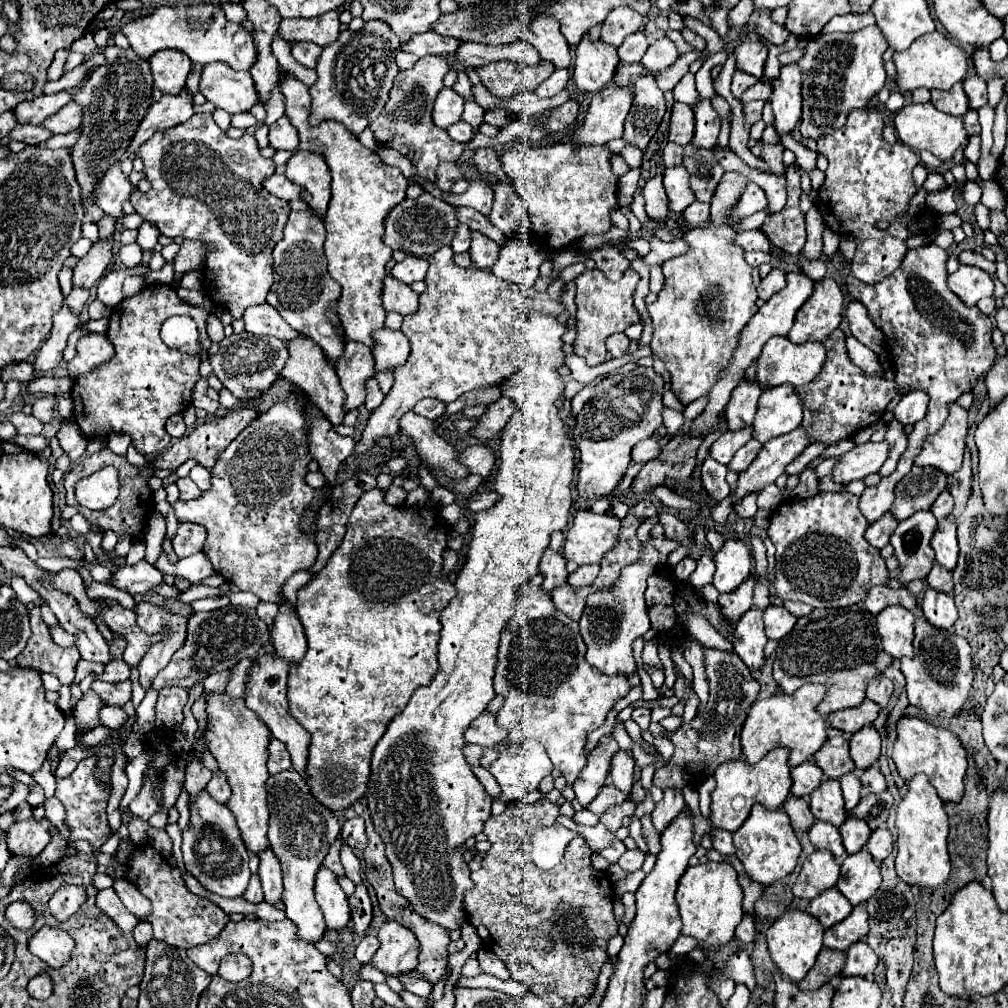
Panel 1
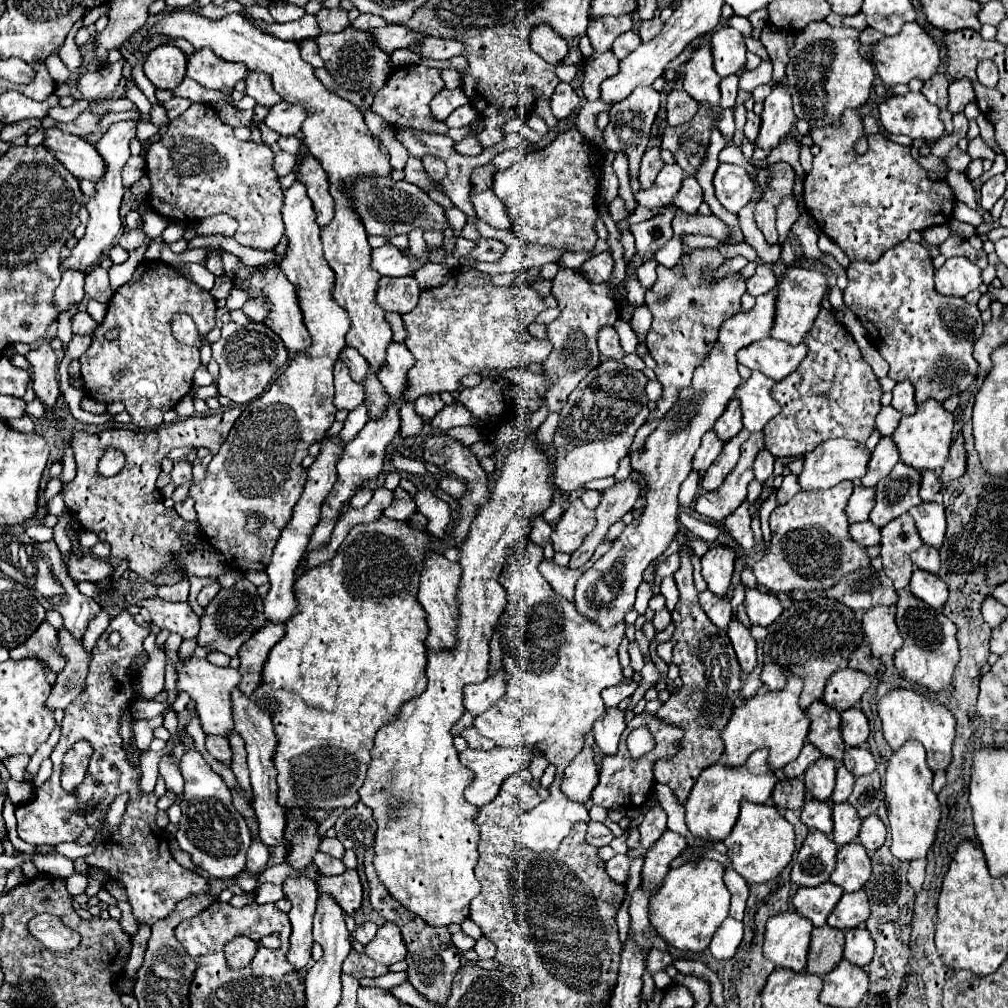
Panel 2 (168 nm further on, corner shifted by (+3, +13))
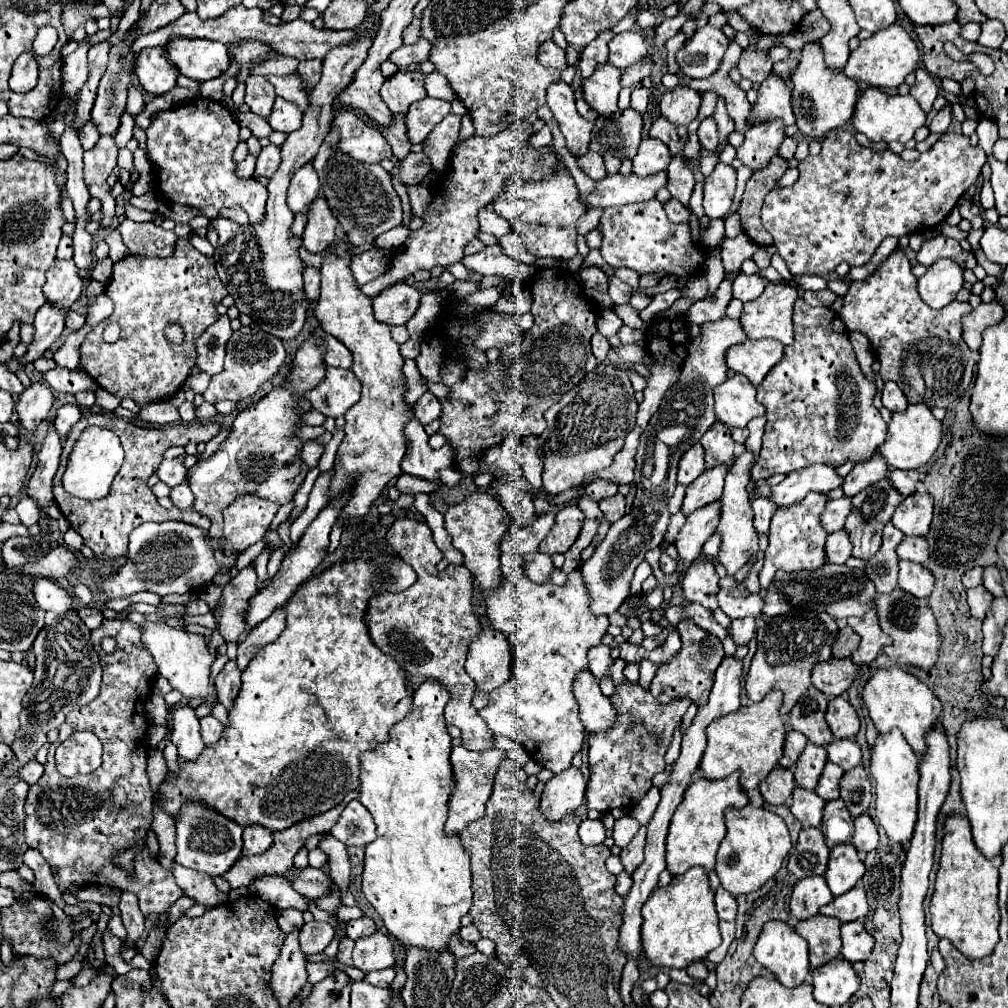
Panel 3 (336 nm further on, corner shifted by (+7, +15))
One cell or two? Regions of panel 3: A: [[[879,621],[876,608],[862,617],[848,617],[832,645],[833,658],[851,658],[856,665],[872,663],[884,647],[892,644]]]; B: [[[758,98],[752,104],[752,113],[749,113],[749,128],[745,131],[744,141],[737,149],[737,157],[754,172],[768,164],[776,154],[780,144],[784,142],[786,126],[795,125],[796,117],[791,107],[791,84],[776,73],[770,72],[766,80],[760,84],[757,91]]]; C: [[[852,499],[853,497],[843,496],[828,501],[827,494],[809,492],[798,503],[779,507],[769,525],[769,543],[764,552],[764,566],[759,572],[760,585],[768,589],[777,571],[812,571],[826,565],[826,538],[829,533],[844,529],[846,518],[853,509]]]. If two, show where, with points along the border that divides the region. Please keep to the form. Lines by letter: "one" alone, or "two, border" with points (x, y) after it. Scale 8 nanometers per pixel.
A: two, border (845, 624), (860, 638), (859, 645), (851, 654), (851, 657)
B: two, border (750, 125), (771, 118), (780, 119), (786, 125)
C: two, border (828, 501), (820, 516), (820, 522), (828, 533)

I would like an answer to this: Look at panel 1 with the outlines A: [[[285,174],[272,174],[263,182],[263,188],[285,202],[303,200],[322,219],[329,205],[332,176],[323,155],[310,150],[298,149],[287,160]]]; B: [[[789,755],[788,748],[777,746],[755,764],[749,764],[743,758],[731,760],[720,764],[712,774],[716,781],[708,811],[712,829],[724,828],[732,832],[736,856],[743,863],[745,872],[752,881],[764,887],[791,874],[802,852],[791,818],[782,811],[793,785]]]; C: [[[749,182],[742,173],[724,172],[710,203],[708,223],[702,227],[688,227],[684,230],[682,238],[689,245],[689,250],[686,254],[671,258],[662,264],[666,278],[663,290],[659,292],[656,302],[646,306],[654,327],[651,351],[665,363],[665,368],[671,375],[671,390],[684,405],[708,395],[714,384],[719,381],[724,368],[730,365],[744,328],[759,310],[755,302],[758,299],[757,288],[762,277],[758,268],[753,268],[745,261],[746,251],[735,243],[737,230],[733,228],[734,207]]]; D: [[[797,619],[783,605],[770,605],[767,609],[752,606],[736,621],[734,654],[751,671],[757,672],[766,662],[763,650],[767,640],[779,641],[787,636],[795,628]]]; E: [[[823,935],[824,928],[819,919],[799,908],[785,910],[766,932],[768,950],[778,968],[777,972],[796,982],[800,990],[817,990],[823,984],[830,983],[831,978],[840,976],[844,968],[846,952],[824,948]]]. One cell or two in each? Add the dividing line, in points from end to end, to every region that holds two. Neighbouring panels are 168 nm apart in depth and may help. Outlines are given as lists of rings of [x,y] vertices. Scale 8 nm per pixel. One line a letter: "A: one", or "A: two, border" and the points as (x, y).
A: two, border (283, 175), (299, 186), (302, 190), (302, 199)
B: two, border (781, 809), (769, 809), (758, 802), (750, 809), (746, 818), (732, 833)
C: one
D: two, border (764, 609), (762, 621), (764, 634), (768, 638)
E: two, border (823, 947), (818, 952), (814, 963), (806, 974), (796, 982)

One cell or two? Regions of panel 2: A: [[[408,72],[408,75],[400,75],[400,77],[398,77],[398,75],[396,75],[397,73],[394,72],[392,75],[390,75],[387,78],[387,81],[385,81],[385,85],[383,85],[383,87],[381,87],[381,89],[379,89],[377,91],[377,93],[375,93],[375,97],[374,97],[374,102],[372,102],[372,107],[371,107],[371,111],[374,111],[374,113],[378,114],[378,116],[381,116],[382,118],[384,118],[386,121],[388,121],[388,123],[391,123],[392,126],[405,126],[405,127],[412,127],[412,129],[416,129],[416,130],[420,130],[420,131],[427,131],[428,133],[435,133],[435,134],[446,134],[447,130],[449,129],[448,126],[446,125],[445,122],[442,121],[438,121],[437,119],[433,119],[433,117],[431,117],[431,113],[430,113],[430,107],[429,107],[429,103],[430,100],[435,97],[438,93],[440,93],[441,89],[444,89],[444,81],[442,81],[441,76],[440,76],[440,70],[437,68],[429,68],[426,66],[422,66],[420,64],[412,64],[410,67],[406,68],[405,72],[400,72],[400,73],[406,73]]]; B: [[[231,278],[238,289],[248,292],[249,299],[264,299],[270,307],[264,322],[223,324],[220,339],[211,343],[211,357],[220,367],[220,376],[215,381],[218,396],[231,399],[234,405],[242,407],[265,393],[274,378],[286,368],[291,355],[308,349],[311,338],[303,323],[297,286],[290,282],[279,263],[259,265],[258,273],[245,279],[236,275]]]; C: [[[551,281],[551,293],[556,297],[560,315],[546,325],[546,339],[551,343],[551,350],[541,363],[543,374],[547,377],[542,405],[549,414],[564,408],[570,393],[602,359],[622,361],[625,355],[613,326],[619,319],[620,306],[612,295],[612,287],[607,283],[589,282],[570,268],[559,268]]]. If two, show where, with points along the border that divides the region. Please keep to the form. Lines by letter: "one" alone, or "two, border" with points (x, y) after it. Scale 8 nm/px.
A: one
B: two, border (262, 322), (282, 341), (290, 356)
C: two, border (612, 326), (610, 324), (605, 325), (596, 336), (598, 351), (602, 358)

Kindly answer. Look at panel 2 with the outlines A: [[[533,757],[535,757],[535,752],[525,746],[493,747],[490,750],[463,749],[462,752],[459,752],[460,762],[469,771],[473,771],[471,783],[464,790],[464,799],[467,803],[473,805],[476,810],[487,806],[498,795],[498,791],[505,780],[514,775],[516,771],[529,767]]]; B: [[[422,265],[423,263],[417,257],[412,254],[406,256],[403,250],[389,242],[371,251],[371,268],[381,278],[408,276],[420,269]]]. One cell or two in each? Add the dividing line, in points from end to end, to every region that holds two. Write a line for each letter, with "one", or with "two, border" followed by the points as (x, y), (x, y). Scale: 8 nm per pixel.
A: one
B: one

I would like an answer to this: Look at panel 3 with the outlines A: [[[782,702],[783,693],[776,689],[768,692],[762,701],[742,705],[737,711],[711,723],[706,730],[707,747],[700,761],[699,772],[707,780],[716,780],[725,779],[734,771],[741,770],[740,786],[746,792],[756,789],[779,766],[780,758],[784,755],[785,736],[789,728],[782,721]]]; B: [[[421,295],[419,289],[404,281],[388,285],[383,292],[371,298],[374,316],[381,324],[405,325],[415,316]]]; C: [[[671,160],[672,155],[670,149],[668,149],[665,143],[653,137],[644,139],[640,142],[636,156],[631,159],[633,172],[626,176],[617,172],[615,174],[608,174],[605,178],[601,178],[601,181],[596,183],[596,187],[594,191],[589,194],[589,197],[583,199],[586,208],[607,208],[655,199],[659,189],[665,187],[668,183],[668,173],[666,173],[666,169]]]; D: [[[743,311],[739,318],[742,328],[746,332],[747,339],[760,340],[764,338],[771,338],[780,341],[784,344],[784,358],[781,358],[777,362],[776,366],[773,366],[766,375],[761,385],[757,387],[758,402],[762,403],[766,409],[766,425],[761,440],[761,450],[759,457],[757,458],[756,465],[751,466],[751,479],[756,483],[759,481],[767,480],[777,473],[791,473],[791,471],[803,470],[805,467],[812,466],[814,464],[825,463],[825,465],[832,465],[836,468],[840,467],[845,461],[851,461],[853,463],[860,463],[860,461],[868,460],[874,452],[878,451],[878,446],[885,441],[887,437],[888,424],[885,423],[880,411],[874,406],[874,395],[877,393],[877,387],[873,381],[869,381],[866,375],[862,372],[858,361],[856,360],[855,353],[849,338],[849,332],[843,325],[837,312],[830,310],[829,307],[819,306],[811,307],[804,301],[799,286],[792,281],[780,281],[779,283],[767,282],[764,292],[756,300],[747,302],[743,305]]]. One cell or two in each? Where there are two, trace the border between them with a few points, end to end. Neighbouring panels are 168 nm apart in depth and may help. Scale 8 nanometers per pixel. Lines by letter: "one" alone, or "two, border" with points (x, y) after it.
A: one
B: one
C: two, border (633, 171), (635, 174), (643, 177), (659, 170), (665, 171)
D: two, border (801, 294), (794, 301), (792, 310), (793, 340), (785, 346)

